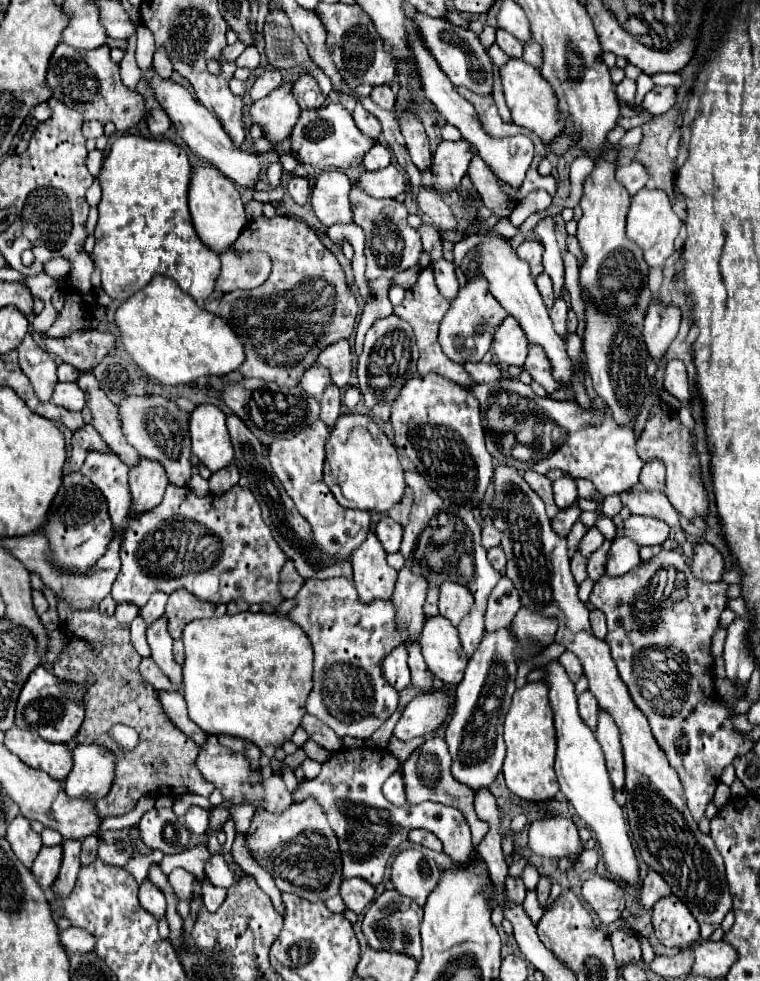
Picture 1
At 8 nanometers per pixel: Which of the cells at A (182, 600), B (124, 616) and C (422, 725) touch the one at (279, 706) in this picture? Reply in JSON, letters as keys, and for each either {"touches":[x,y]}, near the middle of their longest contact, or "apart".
{"A":{"touches":[191,621]},"B":"apart","C":"apart"}

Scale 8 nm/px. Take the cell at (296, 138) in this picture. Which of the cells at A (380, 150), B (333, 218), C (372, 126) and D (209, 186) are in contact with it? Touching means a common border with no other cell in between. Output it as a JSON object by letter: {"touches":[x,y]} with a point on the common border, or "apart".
{"A":{"touches":[365,152]},"B":{"touches":[333,169]},"C":{"touches":[359,129]},"D":"apart"}

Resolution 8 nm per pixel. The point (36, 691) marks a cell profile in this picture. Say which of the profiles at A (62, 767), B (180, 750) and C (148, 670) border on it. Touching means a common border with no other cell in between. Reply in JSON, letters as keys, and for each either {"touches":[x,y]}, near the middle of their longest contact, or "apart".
{"A":{"touches":[39,735]},"B":{"touches":[83,712]},"C":"apart"}

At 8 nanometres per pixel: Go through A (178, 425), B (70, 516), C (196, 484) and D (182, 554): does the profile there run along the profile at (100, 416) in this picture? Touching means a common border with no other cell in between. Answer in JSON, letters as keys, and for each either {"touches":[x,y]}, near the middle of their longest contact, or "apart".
{"A":{"touches":[124,435]},"B":"apart","C":"apart","D":{"touches":[120,459]}}

